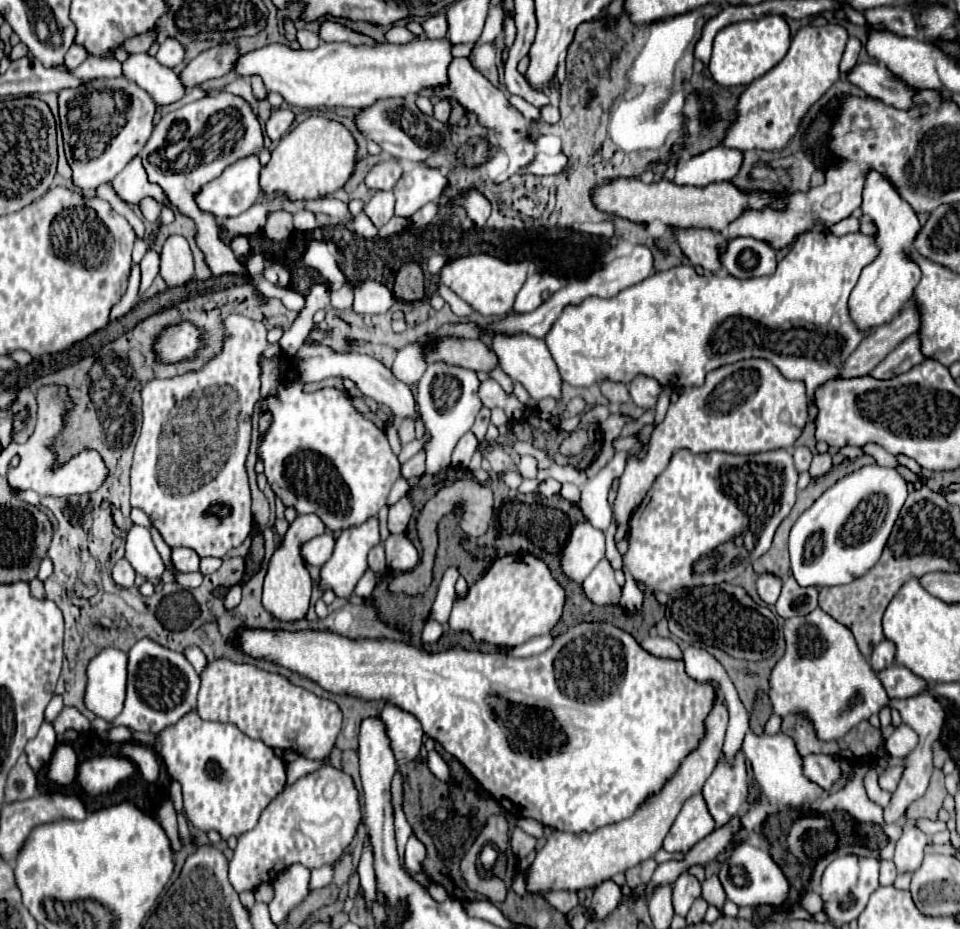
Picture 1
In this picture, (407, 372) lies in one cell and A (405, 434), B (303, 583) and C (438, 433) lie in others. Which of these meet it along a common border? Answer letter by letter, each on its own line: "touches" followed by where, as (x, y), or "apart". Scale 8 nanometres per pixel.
A: apart
B: apart
C: touches (421, 375)

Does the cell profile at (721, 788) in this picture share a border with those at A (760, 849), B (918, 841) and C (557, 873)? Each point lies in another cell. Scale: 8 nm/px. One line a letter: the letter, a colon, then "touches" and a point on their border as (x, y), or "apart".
A: apart
B: apart
C: touches (711, 772)

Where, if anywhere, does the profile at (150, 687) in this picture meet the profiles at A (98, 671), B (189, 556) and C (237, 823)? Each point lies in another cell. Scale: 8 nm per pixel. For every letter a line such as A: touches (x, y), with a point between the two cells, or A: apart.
A: touches (125, 688)
B: apart
C: touches (176, 722)

